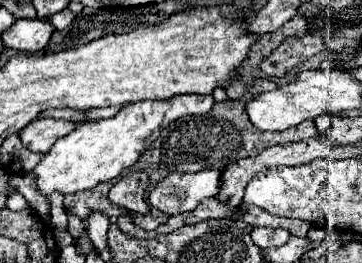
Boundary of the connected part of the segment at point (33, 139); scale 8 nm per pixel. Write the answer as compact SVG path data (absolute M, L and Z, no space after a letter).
M45 118L45 120L33 120L23 128L21 132L21 142L25 148L37 154L47 154L49 148L63 136L75 130L75 122L69 120L55 120L55 118Z

